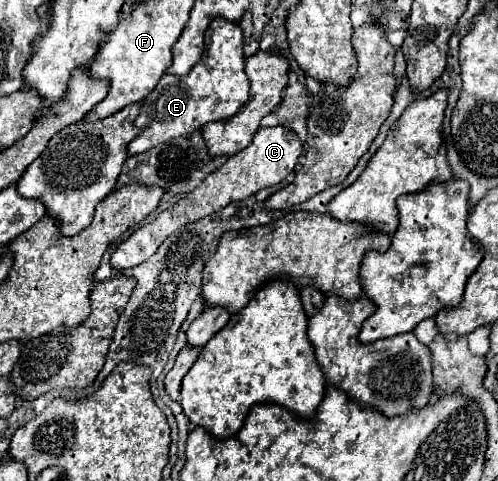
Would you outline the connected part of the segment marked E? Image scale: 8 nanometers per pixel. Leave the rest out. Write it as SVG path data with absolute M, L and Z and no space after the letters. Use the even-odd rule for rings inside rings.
M216 18L208 30L208 46L194 68L186 76L164 74L156 88L144 98L140 114L134 120L140 134L128 144L128 154L138 156L172 138L200 130L208 122L232 118L248 102L248 88L250 82L244 74L242 30L234 22Z

